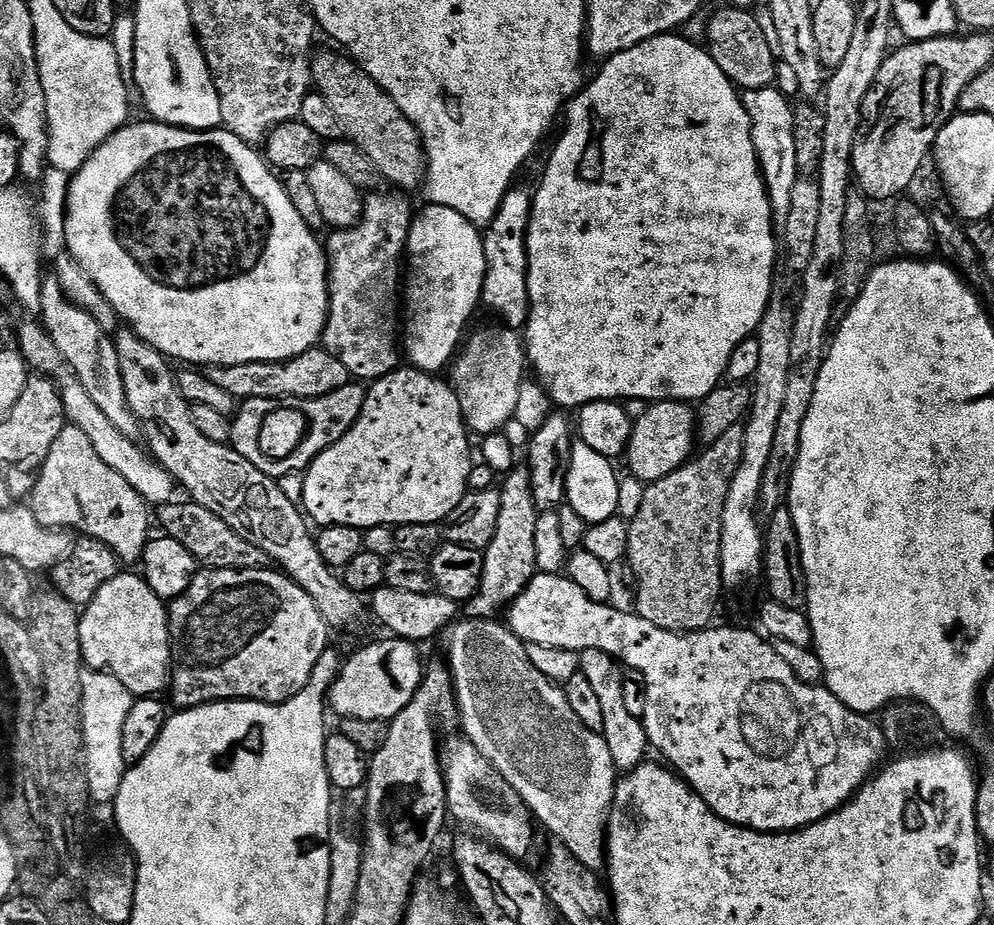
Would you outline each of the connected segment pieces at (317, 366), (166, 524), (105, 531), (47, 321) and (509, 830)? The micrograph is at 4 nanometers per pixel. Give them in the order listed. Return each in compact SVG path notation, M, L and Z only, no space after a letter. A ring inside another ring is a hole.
M317 346L298 354L289 360L271 360L270 362L246 362L238 366L212 366L207 369L210 382L234 394L237 401L243 402L250 398L294 398L305 400L306 398L322 398L334 390L342 390L350 382L346 366L334 358L322 346Z
M195 502L159 505L160 524L164 527L163 535L170 539L177 539L193 555L197 565L204 568L225 568L226 570L254 570L255 568L269 567L268 555L254 542L246 542L242 534L234 534L218 514L206 510L206 506Z
M65 426L62 434L54 438L54 446L50 446L50 454L37 475L36 485L30 497L30 507L42 527L49 530L77 528L80 534L93 536L98 542L110 546L110 550L114 550L114 554L125 565L132 563L135 565L141 559L150 539L150 533L148 533L149 505L144 503L138 490L134 490L134 486L130 486L130 482L122 478L122 474L110 470L110 466L106 466L106 462L98 458L98 453L90 443L90 438L86 438L82 430L71 426Z
M55 278L45 279L38 316L52 341L58 346L62 358L71 366L72 373L78 378L78 382L82 382L82 387L86 389L86 394L90 394L98 410L102 410L102 414L106 414L106 418L110 418L110 423L118 426L122 434L139 437L140 420L134 410L130 410L130 402L126 400L126 386L122 384L115 339L104 332L86 307L68 300Z
M459 739L450 741L448 745L445 743L442 748L449 817L495 844L507 856L521 862L527 861L527 856L536 844L537 825L531 810L518 790L514 790L514 786L510 786L510 782L506 782L506 778L498 774L498 770L494 770L492 763L481 756L480 751L469 740Z

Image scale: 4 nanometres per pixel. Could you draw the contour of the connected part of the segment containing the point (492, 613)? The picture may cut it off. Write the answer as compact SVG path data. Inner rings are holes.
M516 466L503 477L504 485L499 485L502 510L498 510L498 530L490 546L483 549L484 566L480 589L467 601L467 615L472 618L496 618L513 604L526 590L526 586L537 575L536 555L534 554L534 533L538 530L541 511L534 502L532 478L527 467Z

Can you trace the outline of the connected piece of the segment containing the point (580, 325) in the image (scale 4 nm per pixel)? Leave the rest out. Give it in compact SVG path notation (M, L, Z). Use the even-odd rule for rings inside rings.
M665 34L607 57L603 61L604 69L593 80L591 77L567 105L568 125L544 168L540 189L535 189L532 217L528 223L530 310L526 356L531 371L533 368L537 372L539 383L548 391L548 397L557 409L579 410L599 400L703 400L720 387L728 370L730 354L759 329L768 301L774 295L772 275L776 272L778 228L772 218L764 175L756 157L752 123L736 85L722 74L707 47L700 45L699 48L696 44L699 43L695 39L684 34Z

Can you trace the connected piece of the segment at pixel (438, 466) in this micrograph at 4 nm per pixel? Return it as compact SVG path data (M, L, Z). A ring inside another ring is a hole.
M401 366L395 372L375 381L368 388L366 406L362 406L362 414L358 414L358 422L354 422L350 431L341 440L334 442L334 446L330 446L322 454L318 454L318 458L314 458L312 465L303 473L304 498L302 508L309 521L315 522L317 520L317 525L320 526L337 524L338 526L354 526L361 530L383 524L399 526L402 524L440 524L447 521L448 515L456 509L458 502L462 502L462 498L470 490L468 475L472 472L472 460L468 457L470 432L465 425L462 410L458 406L456 392L447 379L440 379L444 378L430 372L421 372L419 368Z

